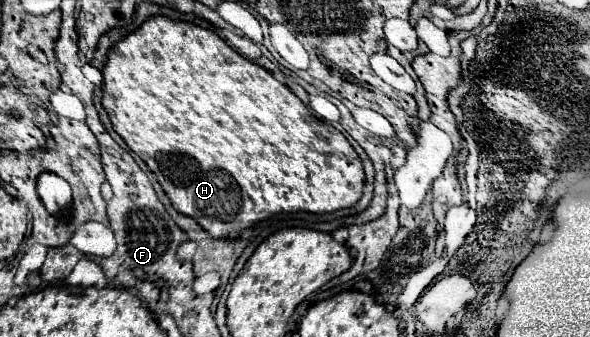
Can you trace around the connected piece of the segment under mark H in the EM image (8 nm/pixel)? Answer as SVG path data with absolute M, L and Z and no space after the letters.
M151 16L145 20L135 32L127 34L123 40L115 42L113 48L107 54L107 62L103 66L103 108L113 124L113 130L125 140L125 144L149 166L149 170L157 176L159 184L163 186L165 194L169 196L173 208L181 214L193 216L213 238L227 238L235 232L241 232L245 228L255 226L257 222L269 218L271 214L279 212L335 212L341 208L353 206L361 194L363 194L363 164L353 150L353 146L347 142L347 138L333 128L331 124L325 124L317 116L311 114L311 110L277 78L273 78L265 68L253 64L245 56L241 56L237 50L233 50L225 40L221 40L215 32L203 30L189 22L171 20L167 16Z

